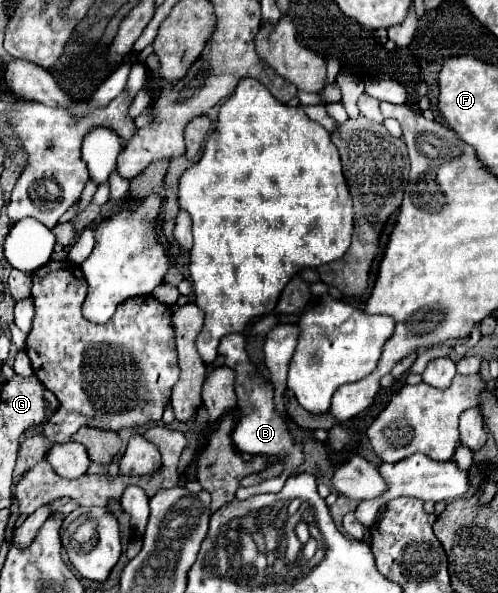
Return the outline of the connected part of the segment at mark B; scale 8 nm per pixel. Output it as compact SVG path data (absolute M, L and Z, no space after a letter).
M244 333L226 335L220 341L218 353L224 357L224 365L234 369L234 373L236 373L234 389L236 389L238 415L236 415L236 425L234 425L234 431L231 434L234 446L240 452L250 455L264 454L267 457L273 457L274 460L279 460L279 462L284 461L286 464L278 477L264 479L250 487L240 487L236 493L236 499L248 499L248 497L260 495L260 493L278 493L284 487L286 479L302 465L302 461L304 461L302 445L292 439L284 415L280 415L274 407L274 385L264 381L264 377L256 377L258 369L250 363L248 353L246 353L246 335Z

